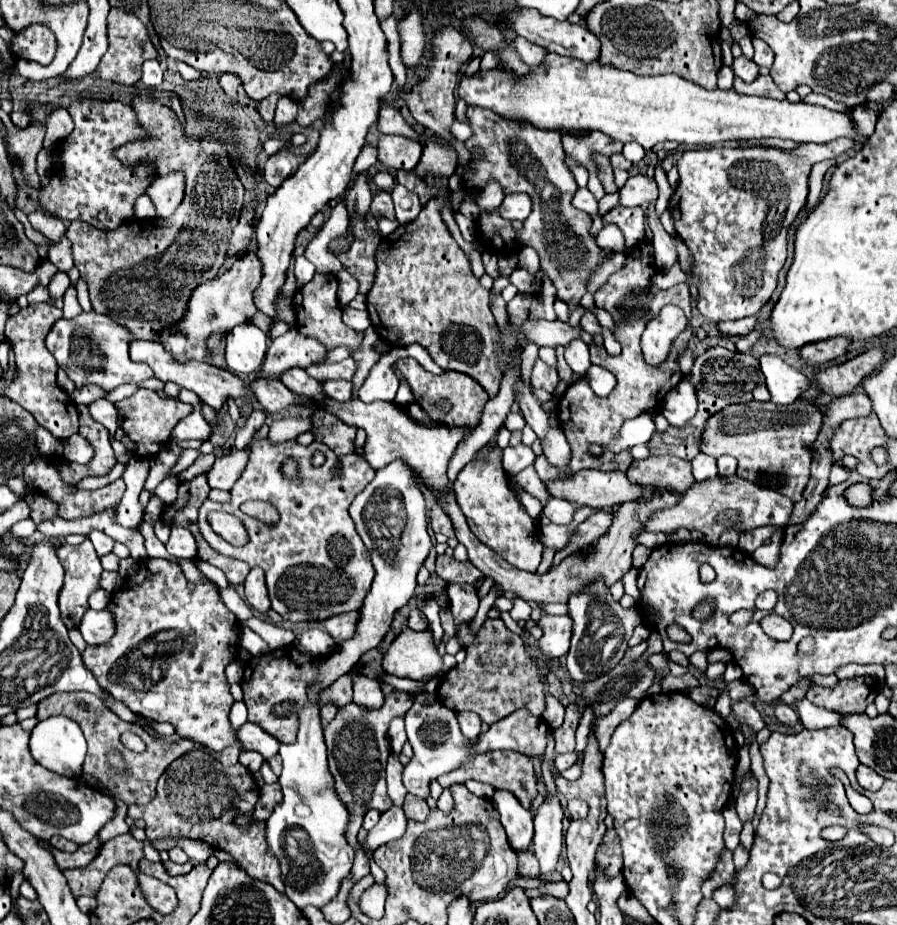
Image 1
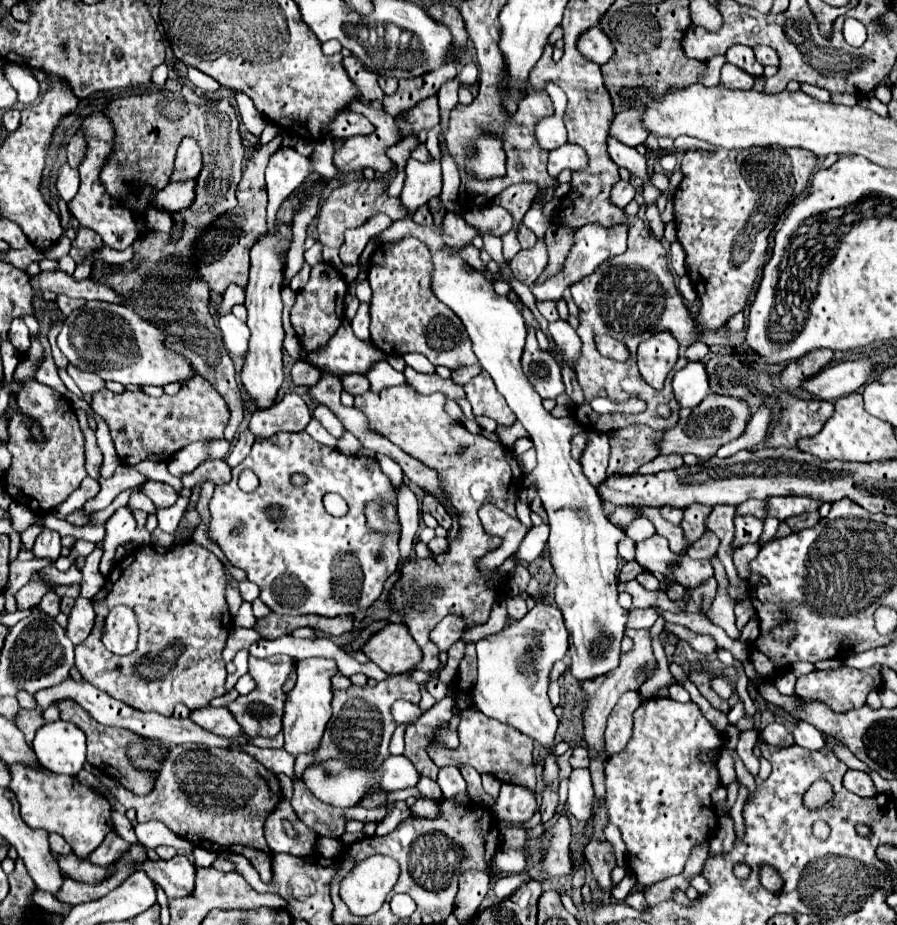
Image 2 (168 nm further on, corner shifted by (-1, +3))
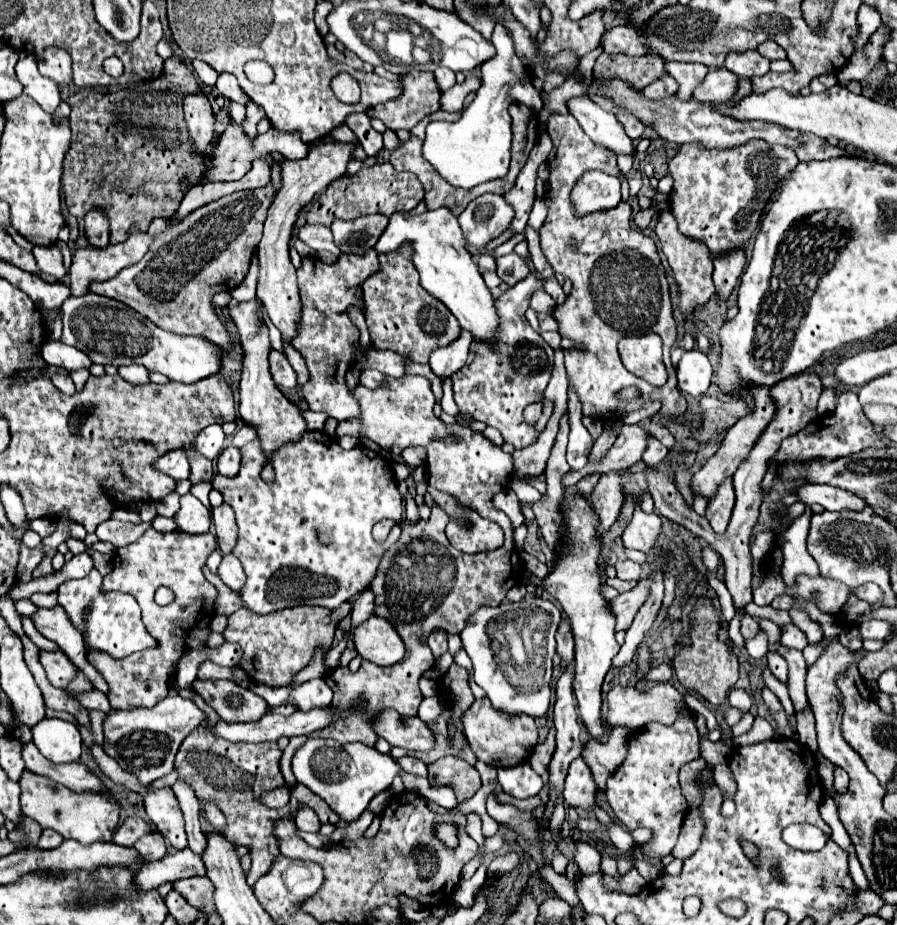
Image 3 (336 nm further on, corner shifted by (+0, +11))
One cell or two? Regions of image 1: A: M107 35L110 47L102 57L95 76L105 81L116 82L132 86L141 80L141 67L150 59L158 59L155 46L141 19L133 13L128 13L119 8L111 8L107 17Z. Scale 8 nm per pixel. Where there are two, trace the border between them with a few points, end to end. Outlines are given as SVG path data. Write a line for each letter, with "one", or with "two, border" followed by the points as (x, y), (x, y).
A: one

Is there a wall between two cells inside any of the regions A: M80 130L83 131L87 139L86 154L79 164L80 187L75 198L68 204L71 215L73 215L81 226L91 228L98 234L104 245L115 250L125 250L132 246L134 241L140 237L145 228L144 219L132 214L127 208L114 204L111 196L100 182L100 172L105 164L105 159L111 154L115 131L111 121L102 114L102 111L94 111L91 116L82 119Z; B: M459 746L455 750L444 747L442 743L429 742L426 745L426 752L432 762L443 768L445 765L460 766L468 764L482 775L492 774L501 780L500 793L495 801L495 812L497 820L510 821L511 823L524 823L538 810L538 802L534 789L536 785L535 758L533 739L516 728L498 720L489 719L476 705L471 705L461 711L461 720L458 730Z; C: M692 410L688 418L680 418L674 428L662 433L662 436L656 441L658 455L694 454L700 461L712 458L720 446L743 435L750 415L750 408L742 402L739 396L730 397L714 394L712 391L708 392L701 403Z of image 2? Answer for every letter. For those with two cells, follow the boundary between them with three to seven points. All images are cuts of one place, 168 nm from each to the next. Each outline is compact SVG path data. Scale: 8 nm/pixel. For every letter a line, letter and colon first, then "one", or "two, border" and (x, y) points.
A: one
B: two, border (502, 783), (504, 781), (519, 783), (533, 789)
C: one

